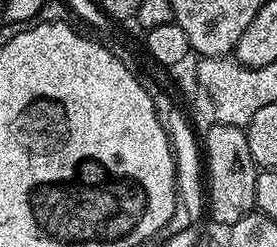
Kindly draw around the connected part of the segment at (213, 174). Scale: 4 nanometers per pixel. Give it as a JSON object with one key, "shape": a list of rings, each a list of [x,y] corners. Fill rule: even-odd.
{"shape":[[[211,124],[209,128],[206,141],[204,137],[204,193],[208,198],[208,217],[218,225],[229,227],[244,219],[244,215],[248,215],[254,209],[256,179],[260,170],[252,159],[252,150],[248,148],[246,130],[243,126]]]}

